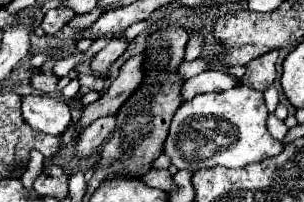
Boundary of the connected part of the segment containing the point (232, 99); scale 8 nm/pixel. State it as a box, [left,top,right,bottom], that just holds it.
[163,85,283,173]

